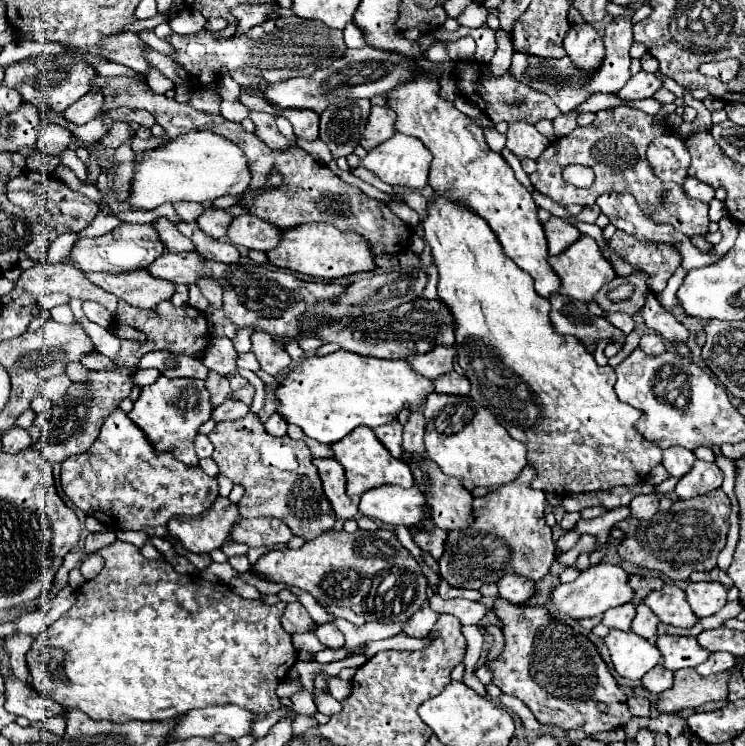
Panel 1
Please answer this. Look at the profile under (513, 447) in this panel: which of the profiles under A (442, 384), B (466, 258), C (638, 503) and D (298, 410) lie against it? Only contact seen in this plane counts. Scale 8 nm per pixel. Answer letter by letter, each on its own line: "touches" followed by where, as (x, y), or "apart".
A: touches (451, 394)
B: touches (503, 425)
C: apart
D: touches (427, 398)

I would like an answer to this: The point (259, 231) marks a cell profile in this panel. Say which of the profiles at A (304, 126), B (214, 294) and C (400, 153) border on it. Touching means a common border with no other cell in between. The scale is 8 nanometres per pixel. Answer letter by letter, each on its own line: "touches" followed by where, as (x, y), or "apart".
A: apart
B: apart
C: apart

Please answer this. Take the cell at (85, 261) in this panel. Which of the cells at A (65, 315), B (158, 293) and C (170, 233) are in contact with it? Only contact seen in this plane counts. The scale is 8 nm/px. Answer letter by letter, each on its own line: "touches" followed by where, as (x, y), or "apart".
A: apart
B: touches (116, 272)
C: touches (158, 236)

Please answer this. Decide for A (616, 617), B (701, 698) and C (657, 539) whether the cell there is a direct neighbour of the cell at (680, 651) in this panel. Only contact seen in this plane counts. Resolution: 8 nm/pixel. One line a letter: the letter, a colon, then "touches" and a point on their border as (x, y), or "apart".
A: apart
B: touches (684, 668)
C: apart

